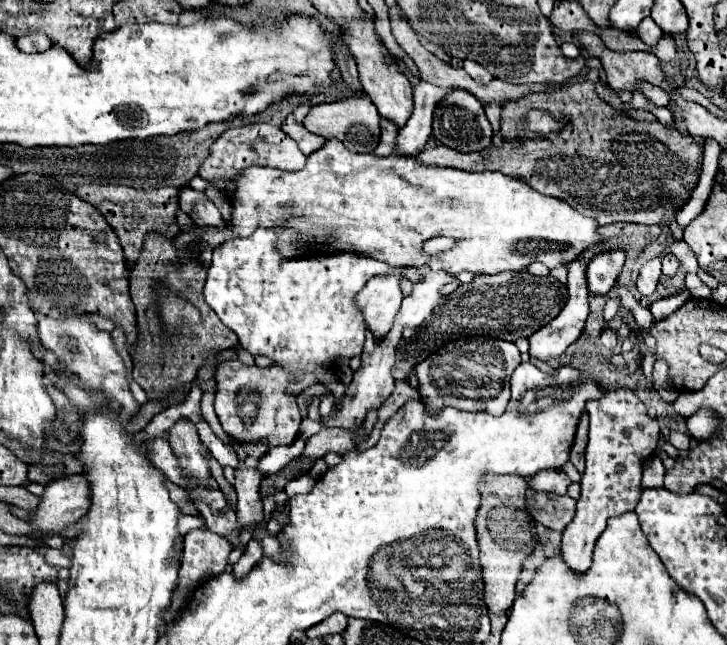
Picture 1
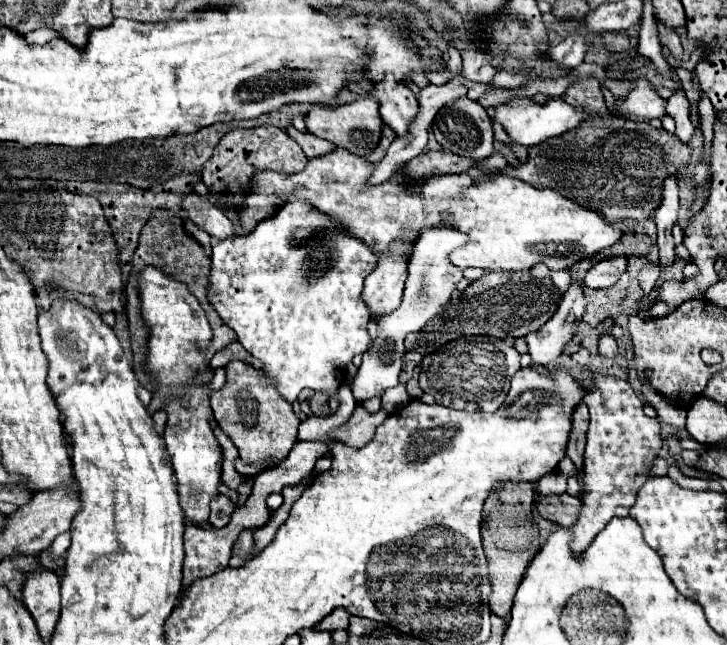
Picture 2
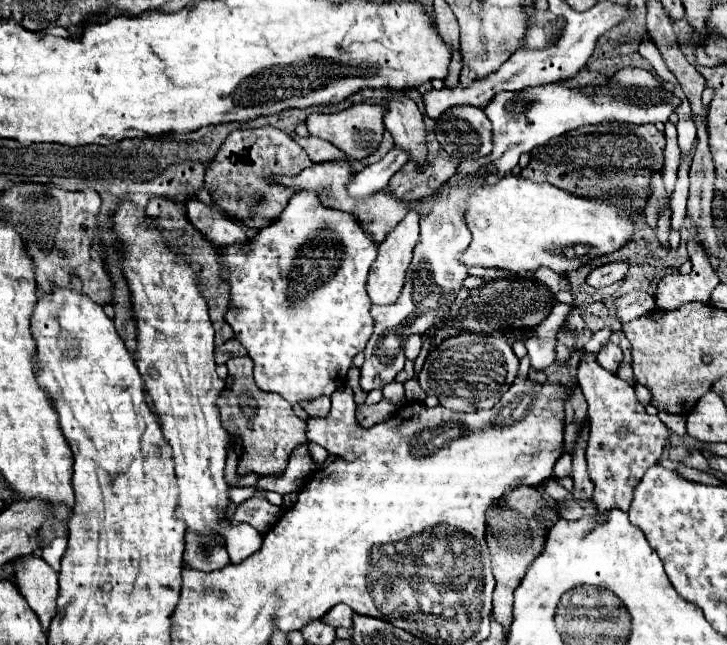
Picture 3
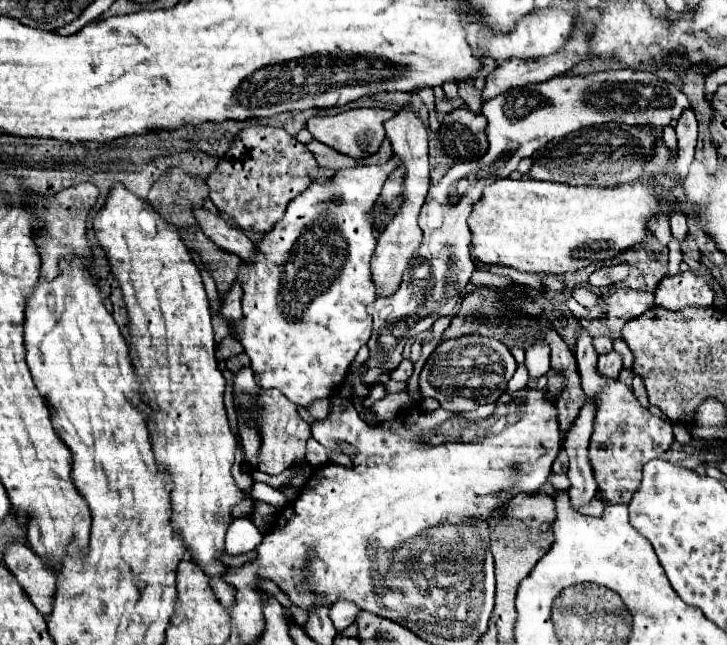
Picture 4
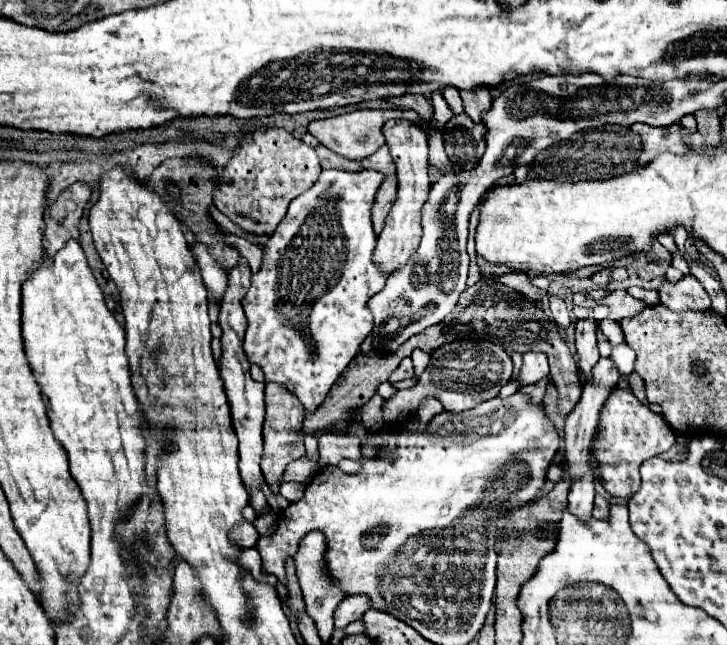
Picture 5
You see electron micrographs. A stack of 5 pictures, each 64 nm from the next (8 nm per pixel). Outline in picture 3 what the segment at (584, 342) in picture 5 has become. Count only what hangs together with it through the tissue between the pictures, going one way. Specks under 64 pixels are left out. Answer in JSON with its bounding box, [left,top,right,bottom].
[576,350,670,514]

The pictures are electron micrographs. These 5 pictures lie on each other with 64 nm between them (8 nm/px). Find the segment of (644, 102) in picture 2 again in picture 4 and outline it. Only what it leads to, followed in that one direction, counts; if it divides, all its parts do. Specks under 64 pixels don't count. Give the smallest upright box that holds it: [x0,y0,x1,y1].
[364,68,692,384]

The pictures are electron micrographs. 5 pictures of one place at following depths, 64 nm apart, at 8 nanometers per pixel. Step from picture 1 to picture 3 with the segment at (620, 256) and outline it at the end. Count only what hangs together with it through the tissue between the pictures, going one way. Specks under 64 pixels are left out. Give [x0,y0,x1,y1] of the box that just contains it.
[586,262,628,288]

